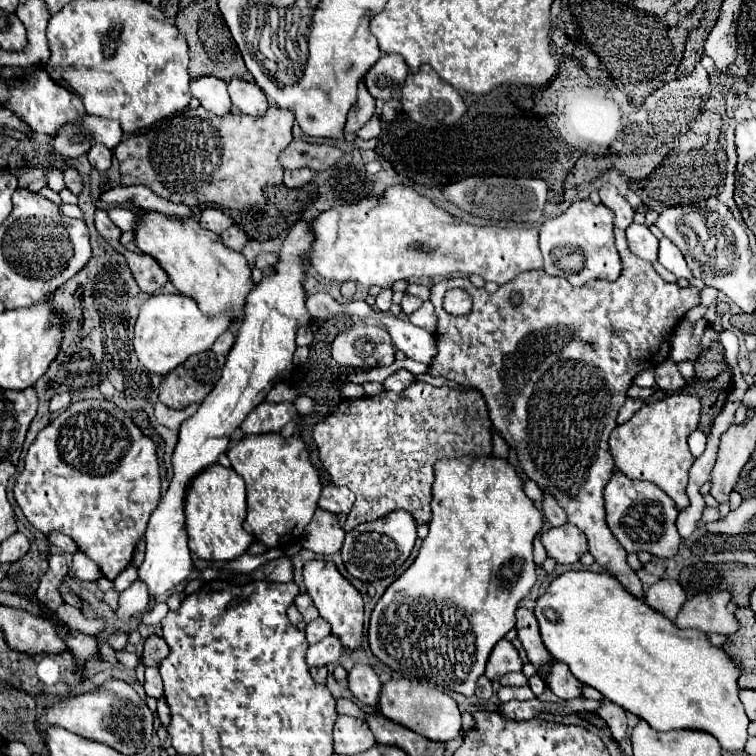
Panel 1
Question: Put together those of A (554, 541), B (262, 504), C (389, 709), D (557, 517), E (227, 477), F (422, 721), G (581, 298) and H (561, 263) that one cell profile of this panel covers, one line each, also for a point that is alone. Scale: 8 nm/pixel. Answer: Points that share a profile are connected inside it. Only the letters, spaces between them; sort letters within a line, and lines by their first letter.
A
B
C F
D
E
G
H

